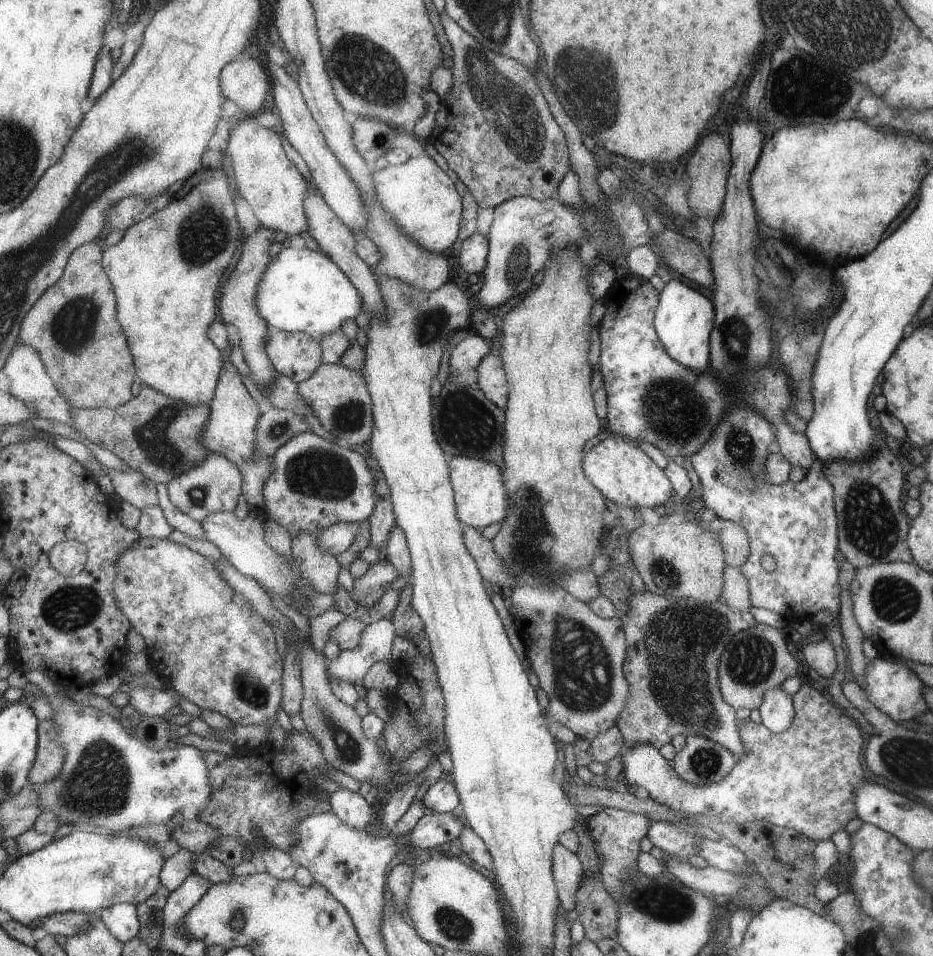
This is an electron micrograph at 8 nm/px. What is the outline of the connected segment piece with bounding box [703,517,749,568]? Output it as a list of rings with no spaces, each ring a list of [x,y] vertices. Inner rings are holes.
[[[716,517],[703,527],[707,531],[715,532],[721,540],[726,566],[738,568],[743,565],[749,554],[749,544],[747,534],[739,524]]]

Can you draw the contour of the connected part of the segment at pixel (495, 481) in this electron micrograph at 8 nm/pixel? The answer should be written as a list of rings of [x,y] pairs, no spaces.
[[[469,456],[451,458],[451,483],[454,486],[454,506],[458,518],[470,528],[483,529],[502,521],[510,509],[506,487],[503,486],[502,472],[498,466]]]

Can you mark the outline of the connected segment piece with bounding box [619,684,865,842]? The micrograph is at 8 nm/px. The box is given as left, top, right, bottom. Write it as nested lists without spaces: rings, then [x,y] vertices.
[[[801,684],[795,692],[795,708],[789,728],[781,733],[771,733],[762,724],[754,724],[745,720],[742,730],[742,742],[746,744],[747,754],[737,760],[734,769],[715,786],[693,786],[679,778],[669,761],[661,752],[649,743],[637,743],[630,750],[619,753],[622,772],[627,783],[641,786],[649,793],[653,801],[676,813],[676,819],[682,821],[686,817],[697,814],[706,819],[719,818],[723,822],[740,824],[746,821],[765,821],[771,826],[789,828],[803,834],[809,840],[823,841],[829,839],[833,832],[841,830],[849,820],[856,818],[854,806],[855,790],[863,785],[863,768],[859,762],[863,738],[859,726],[845,716],[845,712],[837,710],[831,702],[827,702],[819,690],[809,684]]]

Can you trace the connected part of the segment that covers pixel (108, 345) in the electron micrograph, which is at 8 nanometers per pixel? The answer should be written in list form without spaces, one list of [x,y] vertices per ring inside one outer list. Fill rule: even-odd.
[[[95,241],[75,250],[67,264],[66,274],[43,294],[27,314],[20,332],[20,343],[39,352],[47,372],[62,388],[63,396],[67,396],[78,408],[124,406],[134,398],[131,386],[138,380],[137,366],[126,331],[119,325],[115,288],[103,266],[104,252]]]

